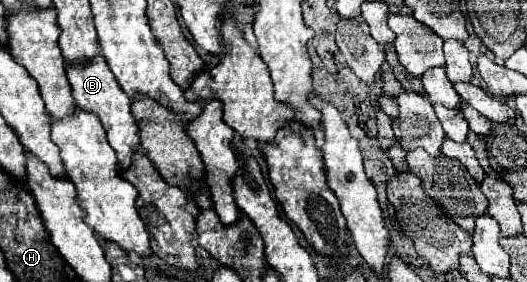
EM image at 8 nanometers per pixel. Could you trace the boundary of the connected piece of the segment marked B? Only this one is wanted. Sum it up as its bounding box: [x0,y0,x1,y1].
[66,55,142,169]

